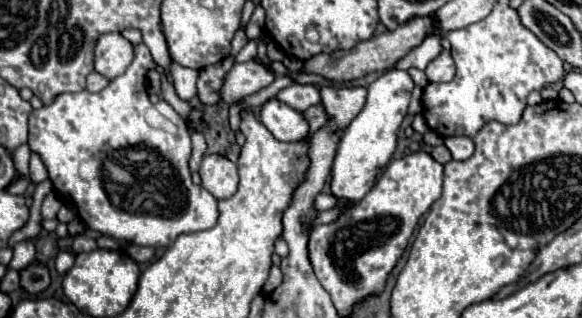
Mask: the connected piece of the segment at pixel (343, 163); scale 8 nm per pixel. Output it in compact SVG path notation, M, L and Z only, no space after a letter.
M396 68L384 72L376 82L368 86L366 106L344 130L338 142L336 160L332 166L332 182L330 182L332 196L338 202L348 200L348 204L354 206L372 190L378 174L386 168L386 164L390 162L396 150L398 128L408 112L412 90L414 90L414 82L410 74L406 70L396 70Z

